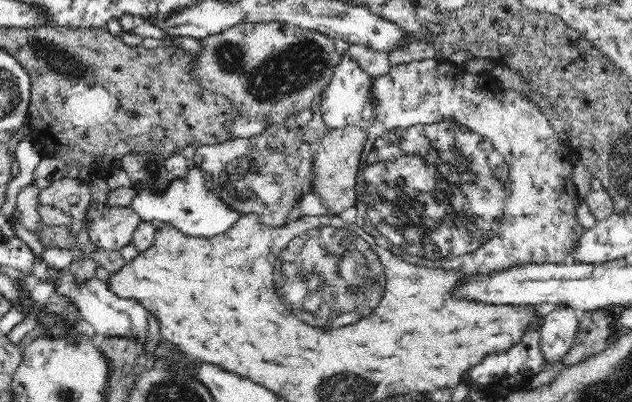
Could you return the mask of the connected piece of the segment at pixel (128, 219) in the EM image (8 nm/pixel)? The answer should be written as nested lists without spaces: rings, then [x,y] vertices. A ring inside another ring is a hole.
[[[110,206],[90,208],[86,219],[91,242],[109,251],[121,251],[131,245],[143,223],[133,208]]]

